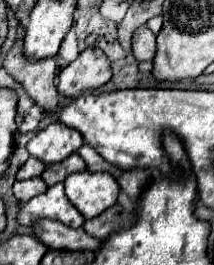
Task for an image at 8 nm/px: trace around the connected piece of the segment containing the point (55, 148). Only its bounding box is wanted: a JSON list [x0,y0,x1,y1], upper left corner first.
[26,123,84,165]

